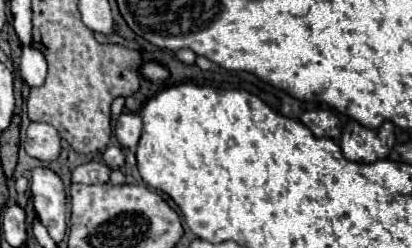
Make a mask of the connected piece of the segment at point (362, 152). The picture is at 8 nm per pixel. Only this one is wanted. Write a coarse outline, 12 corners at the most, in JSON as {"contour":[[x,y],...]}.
{"contour":[[350,121],[340,147],[350,161],[374,163],[390,155],[394,125],[378,129]]}

